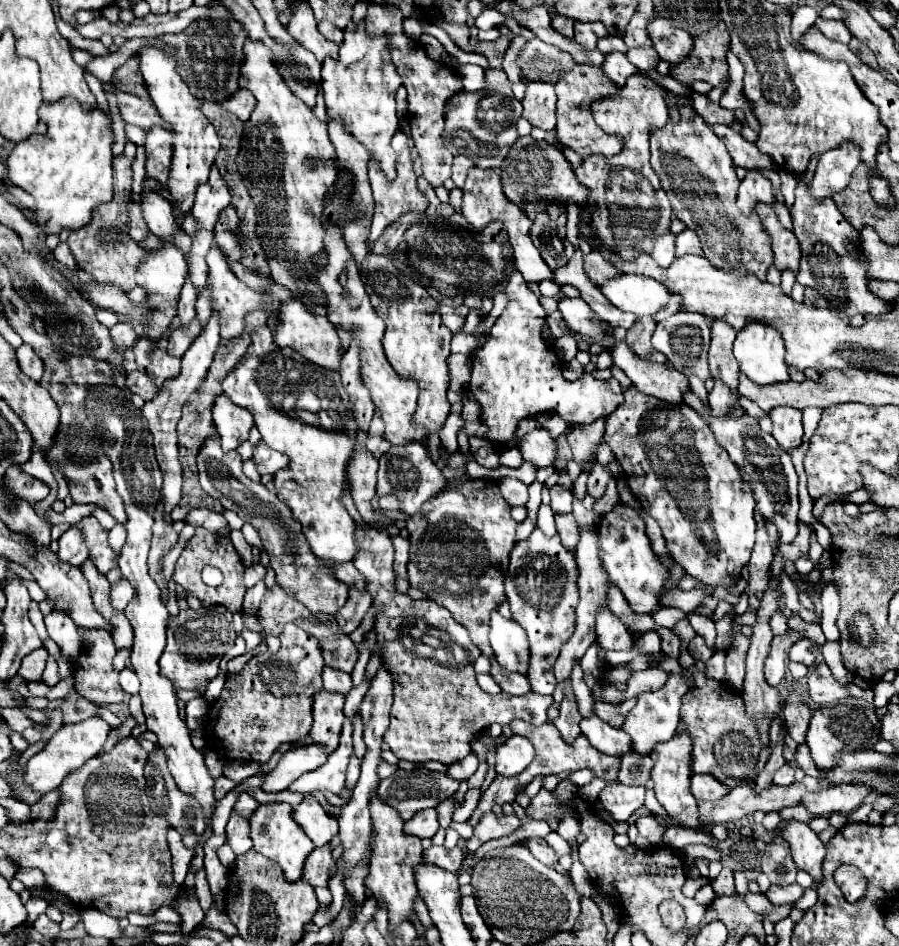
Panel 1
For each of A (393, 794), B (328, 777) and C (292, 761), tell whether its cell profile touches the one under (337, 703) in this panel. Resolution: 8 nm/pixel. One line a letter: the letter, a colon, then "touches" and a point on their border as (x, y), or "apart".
A: apart
B: touches (338, 738)
C: touches (320, 747)

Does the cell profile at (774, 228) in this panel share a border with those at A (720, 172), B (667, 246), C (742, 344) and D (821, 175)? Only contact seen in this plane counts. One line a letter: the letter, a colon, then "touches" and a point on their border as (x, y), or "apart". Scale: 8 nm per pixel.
A: touches (768, 237)
B: apart
C: apart
D: apart

